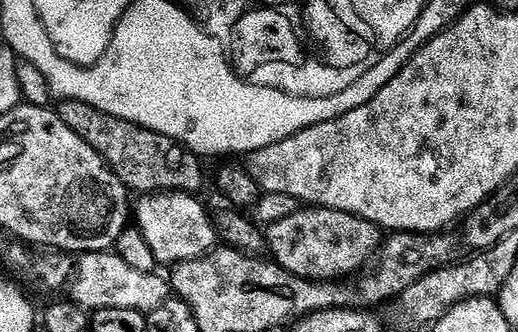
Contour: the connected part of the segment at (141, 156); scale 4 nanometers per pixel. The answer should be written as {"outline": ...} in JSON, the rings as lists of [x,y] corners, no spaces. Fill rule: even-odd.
{"outline":[[[79,100],[62,101],[61,106],[58,105],[57,111],[61,122],[65,122],[65,126],[69,126],[75,131],[86,144],[91,144],[93,150],[97,150],[97,154],[101,154],[104,160],[115,169],[115,173],[123,179],[128,189],[143,187],[143,190],[178,190],[181,192],[190,192],[199,194],[203,188],[203,168],[200,157],[194,152],[183,147],[175,140],[170,140],[167,136],[157,134],[153,130],[143,128],[140,124],[134,124],[128,120],[117,118],[108,112],[97,110],[88,104],[82,104]]]}

